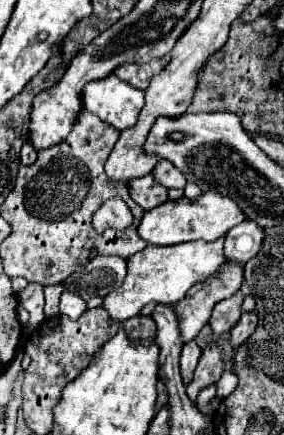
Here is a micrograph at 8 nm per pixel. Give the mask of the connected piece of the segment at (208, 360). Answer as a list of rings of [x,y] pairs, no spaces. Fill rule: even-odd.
[[[210,341],[206,347],[204,347],[204,353],[198,361],[198,367],[196,367],[196,373],[194,373],[194,379],[190,381],[190,385],[186,387],[186,393],[188,397],[194,401],[198,391],[206,385],[212,385],[216,383],[224,373],[224,357],[222,357],[222,347],[218,345],[218,341]]]

